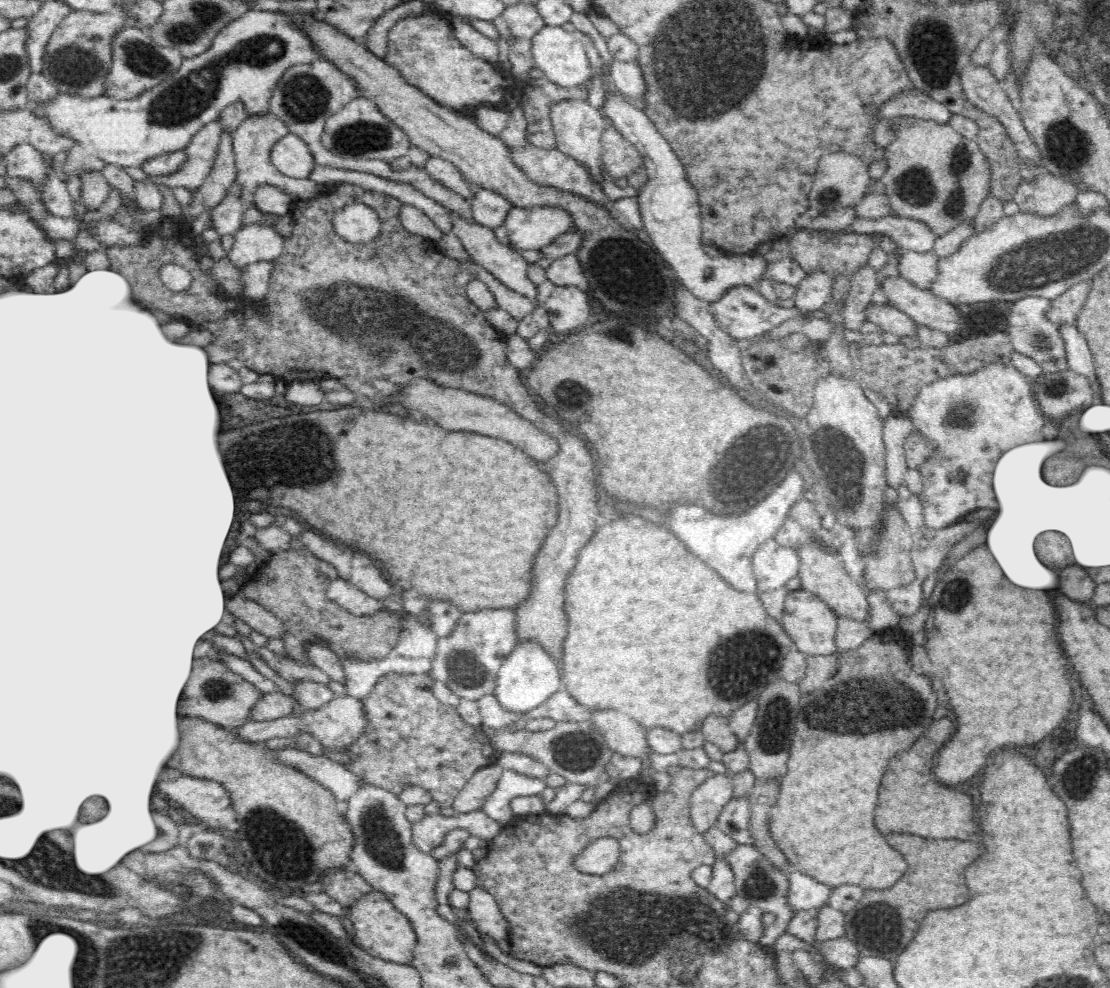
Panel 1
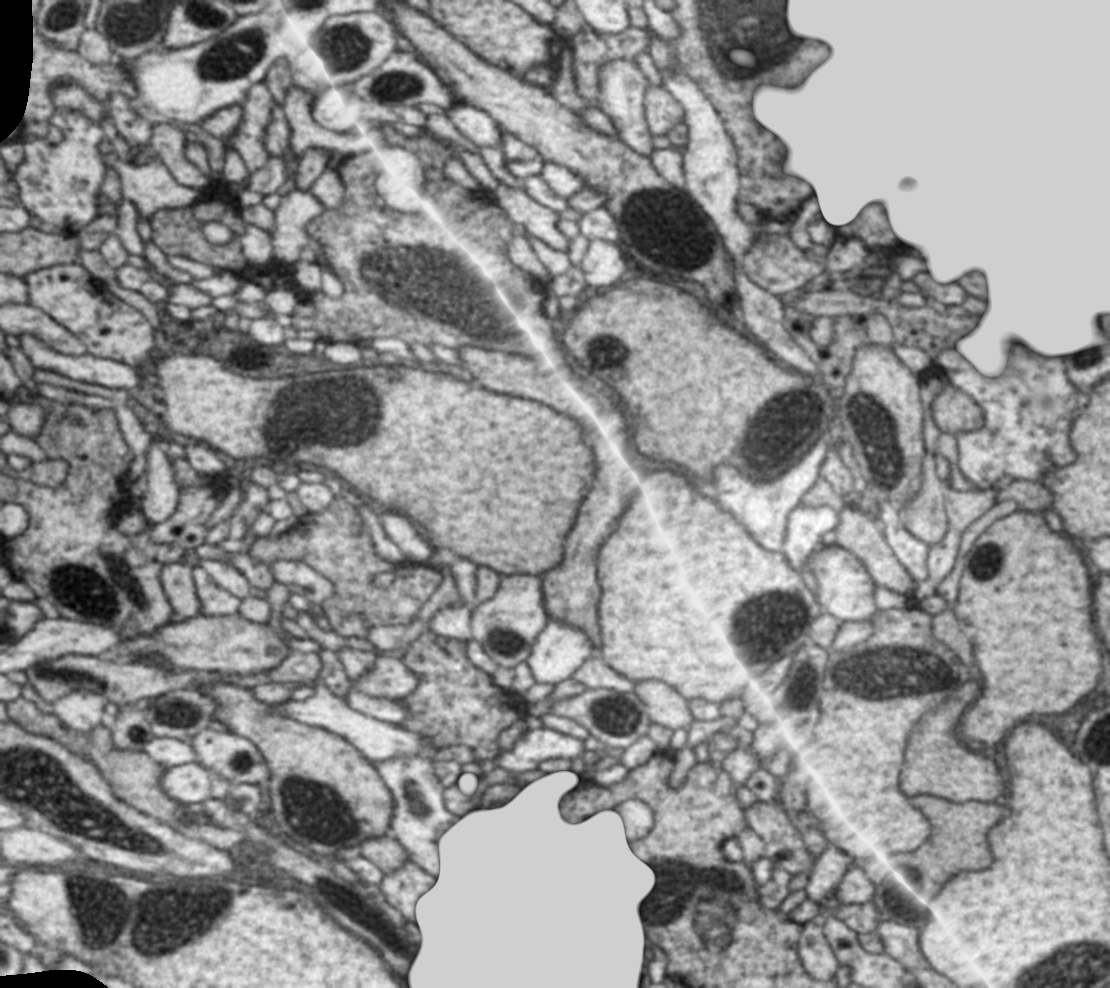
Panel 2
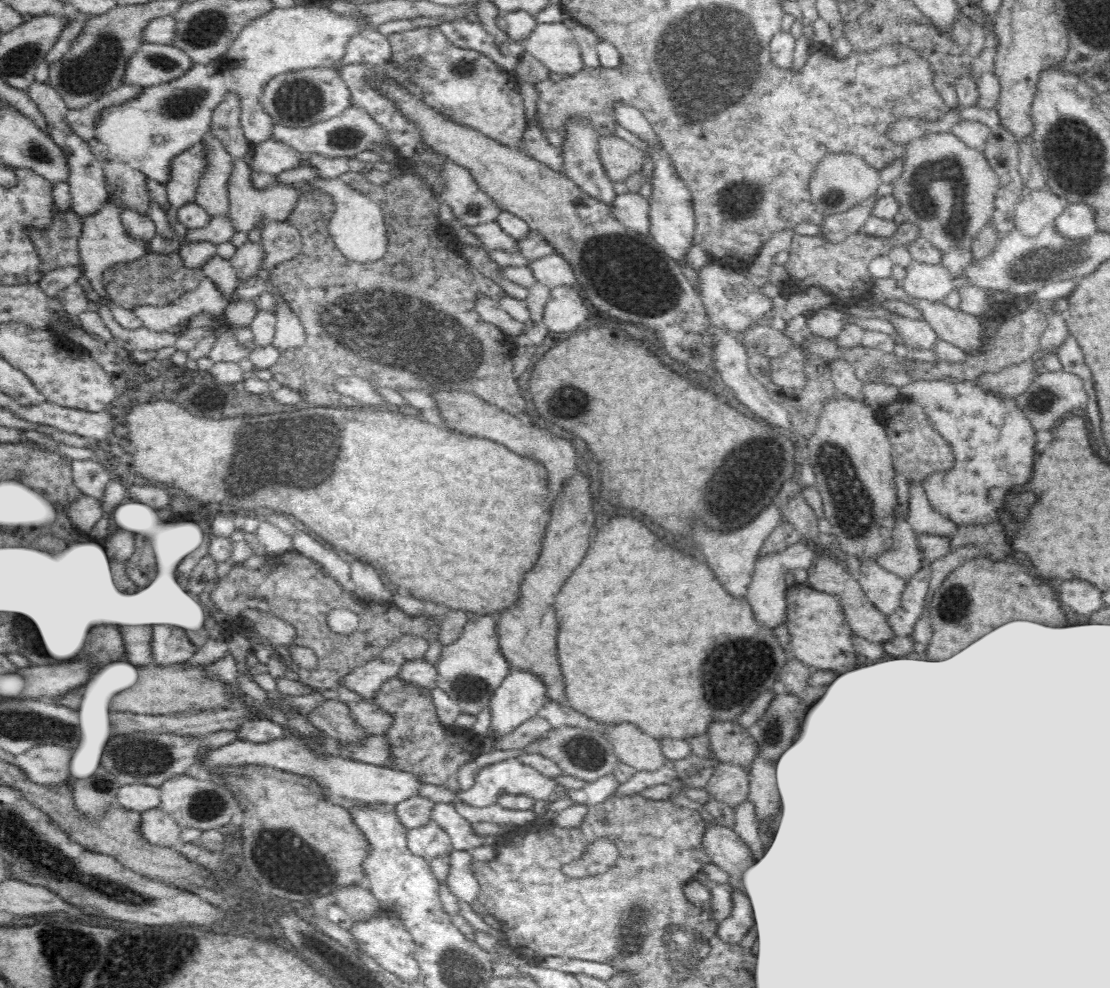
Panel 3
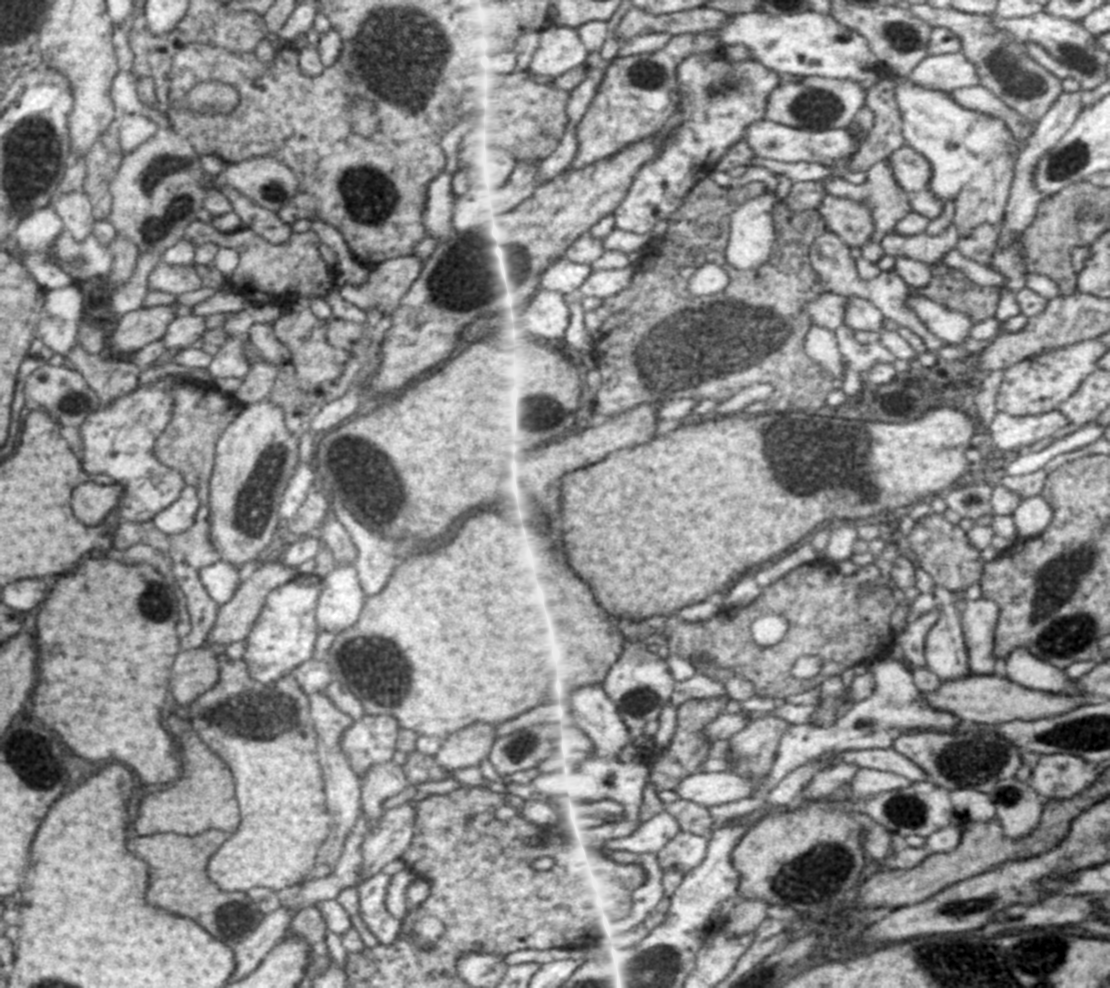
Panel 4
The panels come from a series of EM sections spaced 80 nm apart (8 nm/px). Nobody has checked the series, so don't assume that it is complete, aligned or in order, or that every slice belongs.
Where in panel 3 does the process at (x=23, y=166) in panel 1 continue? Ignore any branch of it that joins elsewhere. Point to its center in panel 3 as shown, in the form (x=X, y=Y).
(x=7, y=214)

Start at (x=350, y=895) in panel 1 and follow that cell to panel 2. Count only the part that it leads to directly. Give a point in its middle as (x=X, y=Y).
(x=389, y=856)

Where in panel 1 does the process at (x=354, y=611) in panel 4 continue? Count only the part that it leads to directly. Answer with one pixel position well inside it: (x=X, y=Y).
(x=775, y=566)

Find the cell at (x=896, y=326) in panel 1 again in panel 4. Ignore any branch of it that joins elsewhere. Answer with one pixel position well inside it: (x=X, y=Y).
(x=182, y=332)

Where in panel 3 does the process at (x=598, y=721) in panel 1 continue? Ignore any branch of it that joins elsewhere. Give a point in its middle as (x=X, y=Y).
(x=633, y=746)

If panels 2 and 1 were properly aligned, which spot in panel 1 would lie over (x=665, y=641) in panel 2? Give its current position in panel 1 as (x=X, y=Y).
(x=628, y=676)

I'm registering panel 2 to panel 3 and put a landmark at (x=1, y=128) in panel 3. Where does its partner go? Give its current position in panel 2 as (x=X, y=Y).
(x=50, y=79)

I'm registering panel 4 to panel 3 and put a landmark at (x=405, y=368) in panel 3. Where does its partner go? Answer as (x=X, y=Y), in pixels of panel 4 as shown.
(x=705, y=375)

